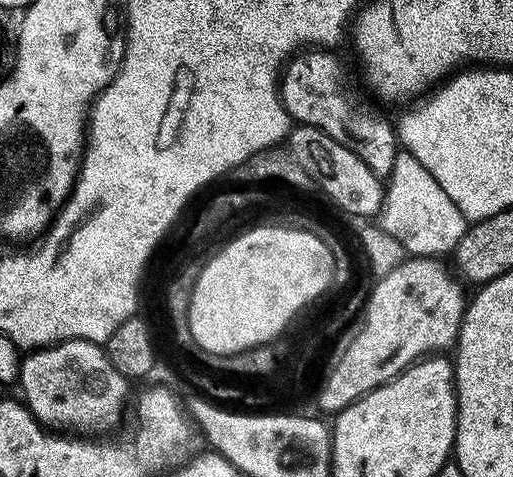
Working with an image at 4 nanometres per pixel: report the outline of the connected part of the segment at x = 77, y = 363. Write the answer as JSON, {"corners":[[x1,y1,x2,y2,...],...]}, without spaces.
{"corners":[[67,340,51,347,40,348,23,356,23,368,18,383,23,384,25,403,36,420,48,430,70,430,75,434,103,434,123,416,123,407,128,407,127,385,129,380,118,372,106,351,92,340]]}

